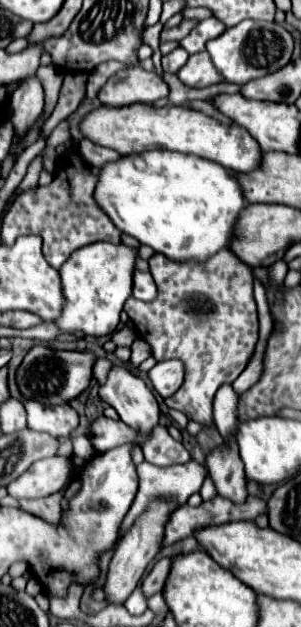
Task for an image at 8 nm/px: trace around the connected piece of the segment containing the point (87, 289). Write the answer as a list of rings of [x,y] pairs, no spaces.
[[[97,241],[93,245],[85,245],[73,251],[71,257],[59,269],[65,303],[61,315],[53,321],[57,329],[63,335],[71,335],[77,331],[95,337],[111,335],[119,325],[123,303],[131,295],[135,257],[137,257],[135,249],[127,245],[113,245],[107,241]]]

